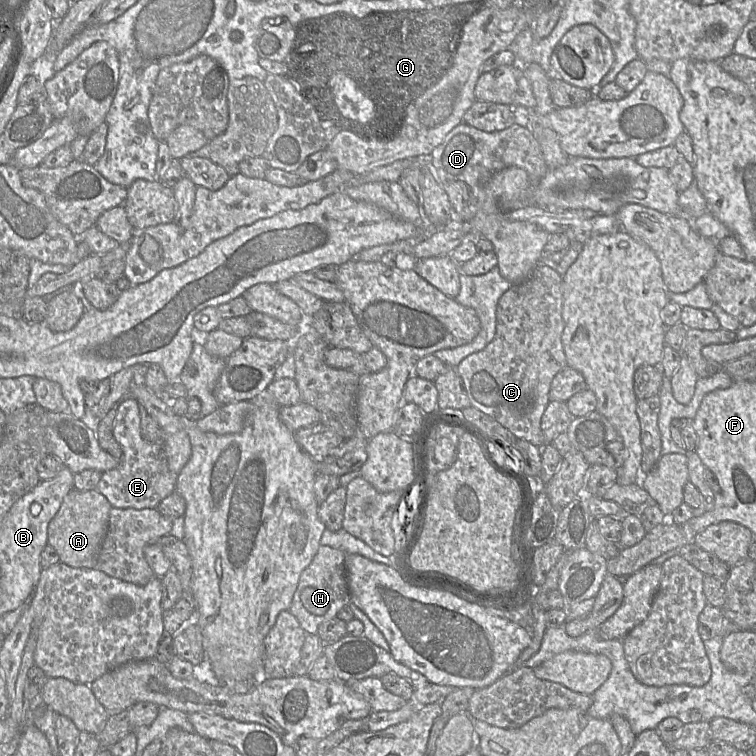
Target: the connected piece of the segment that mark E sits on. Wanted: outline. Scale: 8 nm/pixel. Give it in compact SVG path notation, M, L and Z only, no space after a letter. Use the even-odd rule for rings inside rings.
M127 397L117 403L113 435L121 446L123 456L116 468L102 474L96 489L114 508L157 508L164 498L175 491L178 476L169 470L163 442L151 443L142 438L136 400Z

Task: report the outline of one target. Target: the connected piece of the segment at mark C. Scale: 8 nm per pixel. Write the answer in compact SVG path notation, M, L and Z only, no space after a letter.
M539 264L521 283L514 284L499 299L496 310L496 335L481 351L464 358L454 369L463 380L471 406L492 417L518 439L543 448L546 445L541 418L548 406L553 378L567 366L562 344L564 331L563 276L555 269Z

